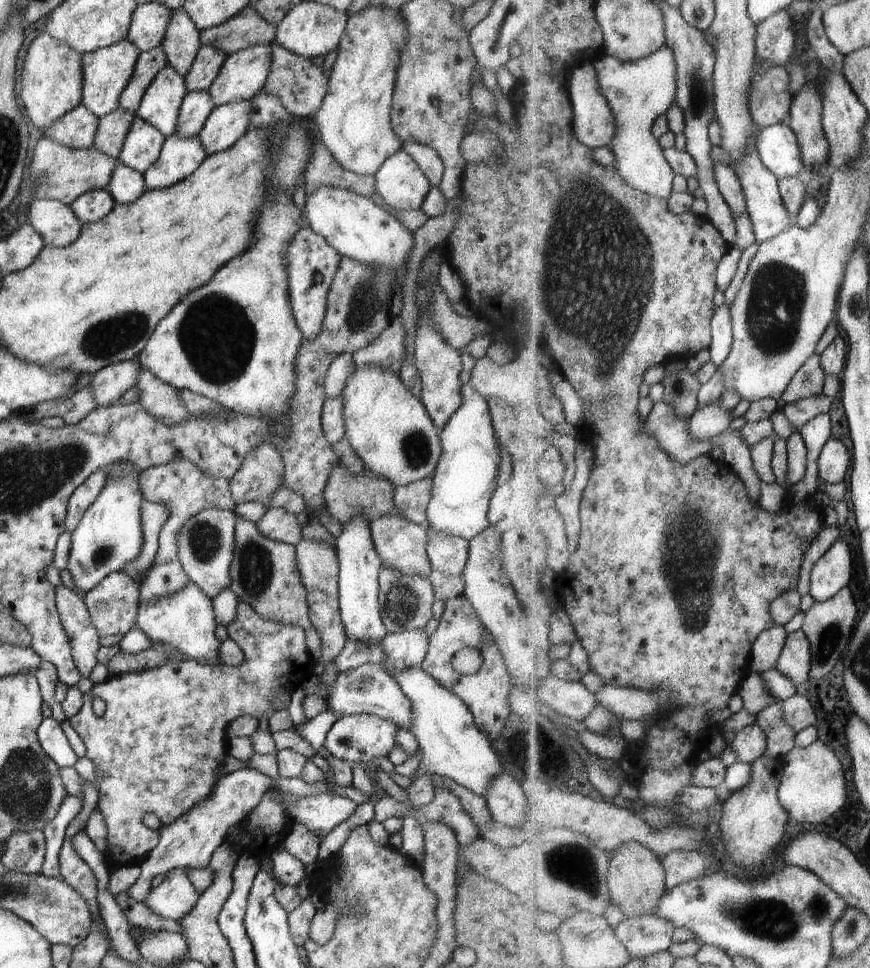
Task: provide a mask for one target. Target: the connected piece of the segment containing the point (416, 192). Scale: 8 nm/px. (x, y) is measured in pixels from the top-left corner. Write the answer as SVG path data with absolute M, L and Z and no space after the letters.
M403 148L383 162L374 177L380 198L402 212L420 210L431 187L420 166Z

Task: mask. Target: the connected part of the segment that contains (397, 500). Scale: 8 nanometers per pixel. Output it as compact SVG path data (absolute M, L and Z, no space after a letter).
M433 475L424 480L412 482L406 486L394 486L393 504L400 516L428 529L426 524L426 506L430 502Z

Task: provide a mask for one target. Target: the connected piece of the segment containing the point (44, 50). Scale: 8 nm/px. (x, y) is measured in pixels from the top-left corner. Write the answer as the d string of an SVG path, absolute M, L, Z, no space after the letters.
M43 32L38 35L32 40L26 54L20 96L36 128L50 128L56 120L82 102L82 53L50 34Z

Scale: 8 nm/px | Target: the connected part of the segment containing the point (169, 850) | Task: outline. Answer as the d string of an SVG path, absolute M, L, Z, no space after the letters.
M246 764L244 768L235 770L216 780L216 784L210 788L210 796L204 802L192 806L184 816L180 816L172 824L161 826L158 846L153 848L152 852L146 854L146 857L140 862L141 874L138 880L128 888L127 894L134 900L144 904L150 882L155 876L160 876L164 871L174 868L200 869L209 866L214 850L225 841L231 829L240 826L247 820L248 815L258 806L259 802L262 802L263 795L268 793L270 788L284 790L284 794L290 794L290 796L314 796L334 793L352 800L357 805L368 802L368 796L354 787L329 786L325 780L316 784L307 784L301 776L298 778L284 778L284 776L270 778Z

